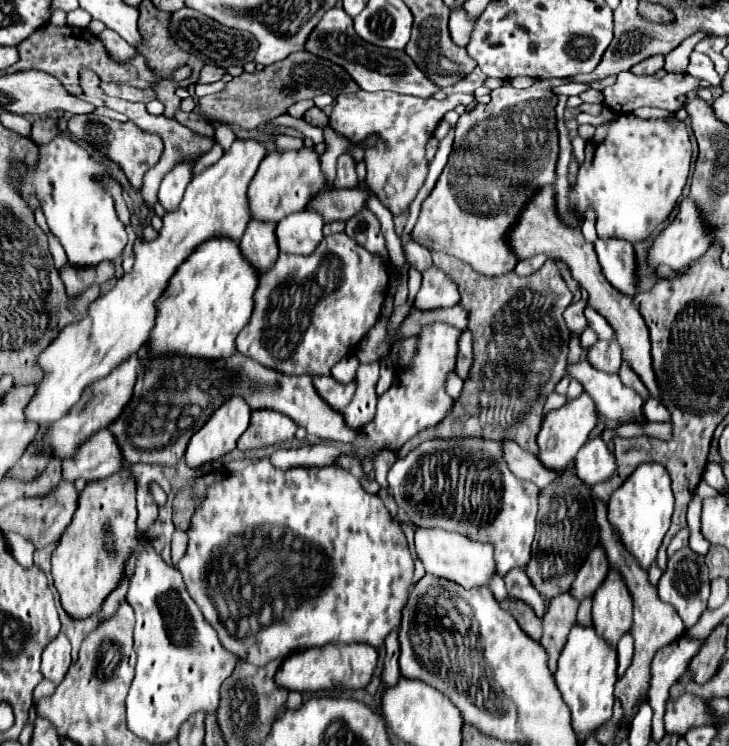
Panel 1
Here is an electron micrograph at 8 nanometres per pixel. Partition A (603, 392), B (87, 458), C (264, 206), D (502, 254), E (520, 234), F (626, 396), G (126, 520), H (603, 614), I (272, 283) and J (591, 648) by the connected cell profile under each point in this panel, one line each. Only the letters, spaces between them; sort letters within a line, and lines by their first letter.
A F
B
C
D
E
G
H
I
J

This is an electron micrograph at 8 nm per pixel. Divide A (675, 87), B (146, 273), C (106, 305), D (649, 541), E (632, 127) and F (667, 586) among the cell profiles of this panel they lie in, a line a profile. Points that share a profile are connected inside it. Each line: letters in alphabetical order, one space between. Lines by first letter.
A
B C
D
E
F

